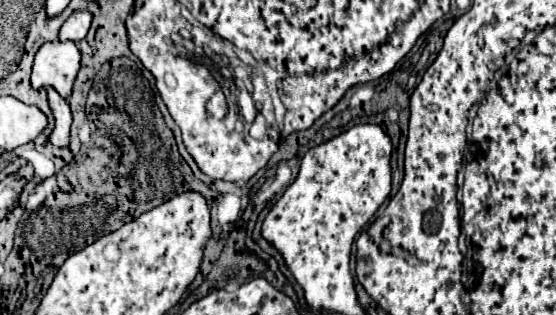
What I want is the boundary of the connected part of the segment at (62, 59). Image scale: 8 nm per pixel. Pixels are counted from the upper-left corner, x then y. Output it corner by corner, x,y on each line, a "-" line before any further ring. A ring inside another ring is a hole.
46,41
34,59
32,87
52,85
62,97
68,97
80,69
80,51
72,41

